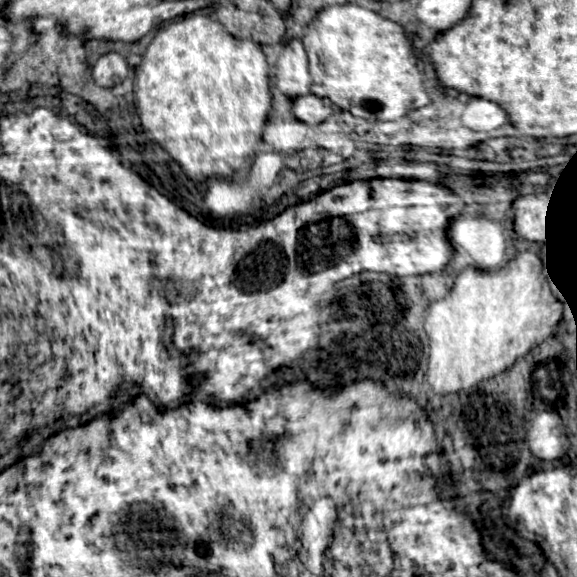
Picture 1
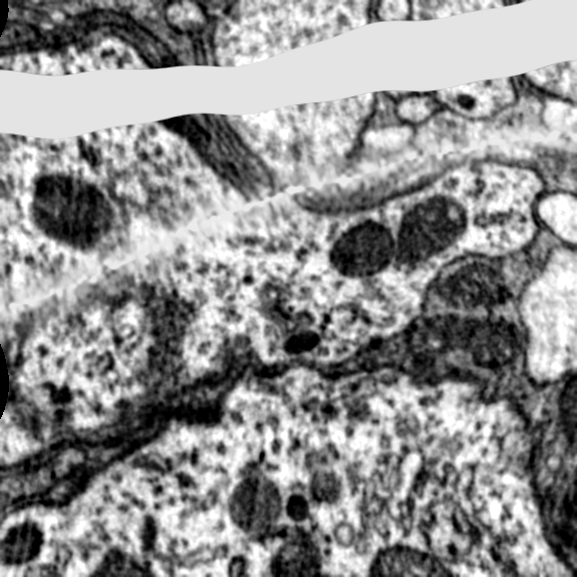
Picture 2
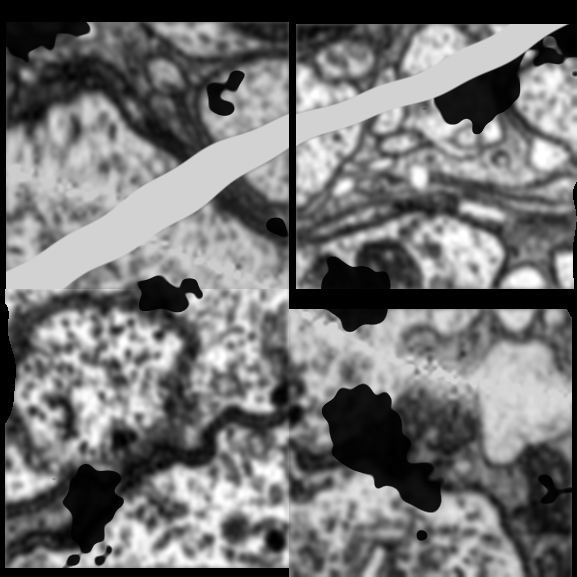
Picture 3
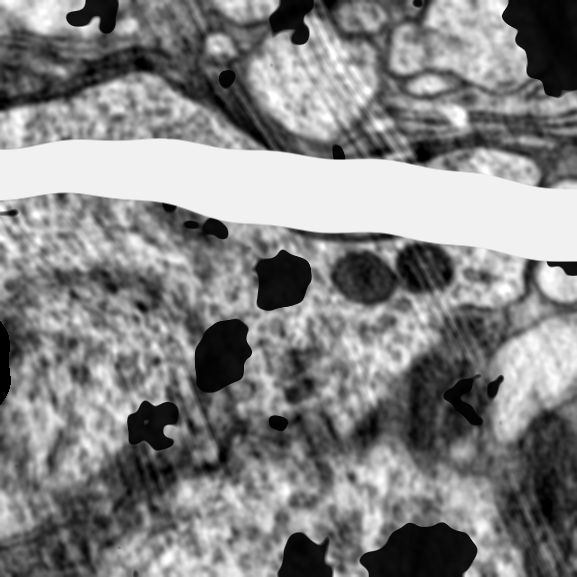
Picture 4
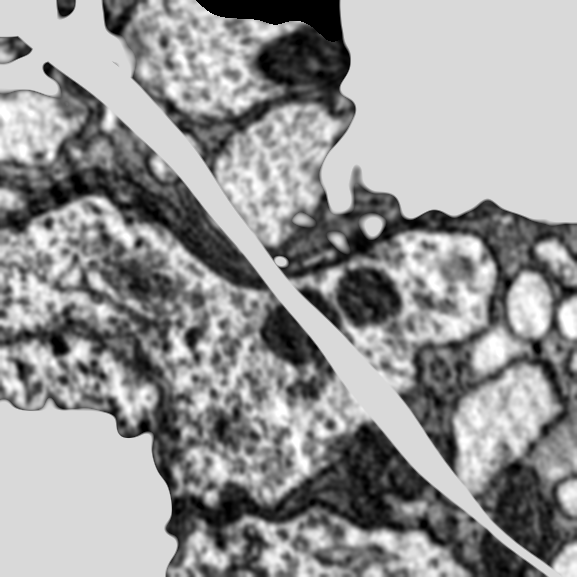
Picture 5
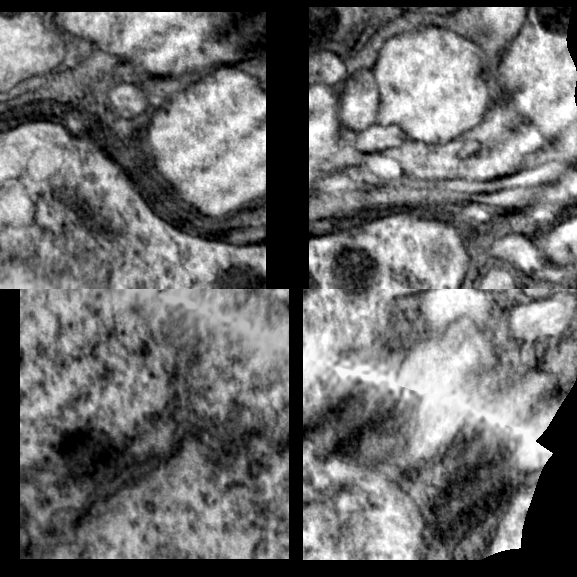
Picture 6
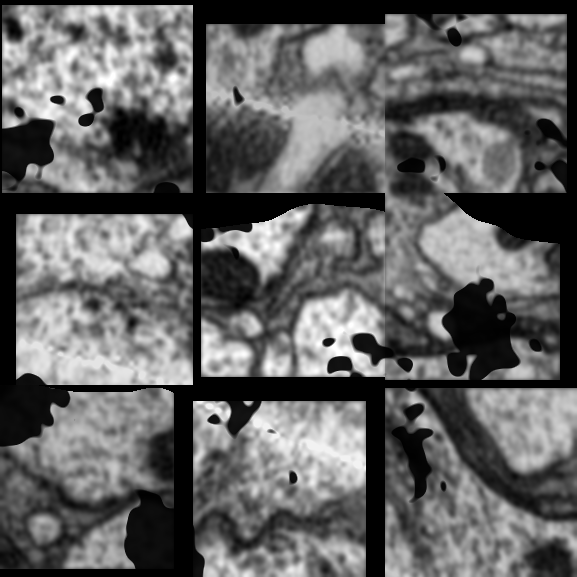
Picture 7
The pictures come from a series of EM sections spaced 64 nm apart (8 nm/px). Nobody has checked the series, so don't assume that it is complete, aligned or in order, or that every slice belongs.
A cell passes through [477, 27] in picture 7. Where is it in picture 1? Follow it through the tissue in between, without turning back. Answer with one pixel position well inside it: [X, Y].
[309, 110]

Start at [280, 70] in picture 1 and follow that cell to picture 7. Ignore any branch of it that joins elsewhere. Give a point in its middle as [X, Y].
[277, 368]

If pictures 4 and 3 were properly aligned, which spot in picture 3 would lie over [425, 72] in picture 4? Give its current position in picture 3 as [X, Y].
[402, 132]

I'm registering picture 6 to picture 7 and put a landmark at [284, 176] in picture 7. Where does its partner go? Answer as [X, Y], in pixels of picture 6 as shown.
[417, 445]

